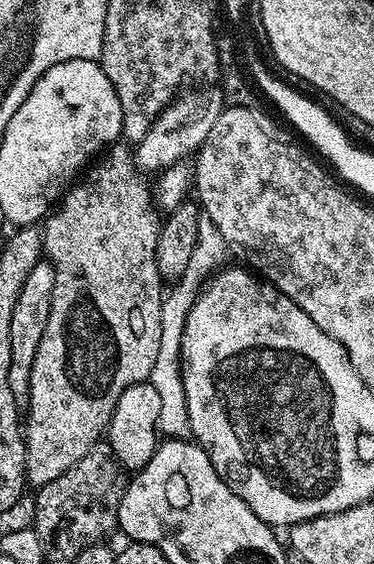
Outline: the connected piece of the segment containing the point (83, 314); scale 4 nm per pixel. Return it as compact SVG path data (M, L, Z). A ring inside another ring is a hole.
M113 146L99 162L89 166L83 178L68 188L66 194L59 200L58 206L42 223L43 254L56 271L56 280L54 281L52 304L50 305L50 321L42 333L42 341L38 344L38 353L34 356L34 369L30 369L30 389L28 390L28 402L26 404L28 415L26 411L26 422L22 427L24 452L26 453L26 461L24 462L26 479L31 486L33 483L33 488L36 489L45 487L50 481L54 481L54 477L62 477L62 473L66 473L66 469L70 469L82 457L86 457L86 453L93 451L99 444L96 442L99 439L101 442L102 436L108 430L108 422L112 419L114 405L118 405L118 397L122 397L122 393L130 385L149 382L154 369L154 361L158 361L158 345L162 341L162 321L160 320L160 301L162 298L160 286L162 286L162 280L158 273L156 246L158 245L162 215L154 202L153 188L150 186L149 180L148 183L144 180L147 178L137 167L133 152L127 146L124 146L125 148L120 146Z

